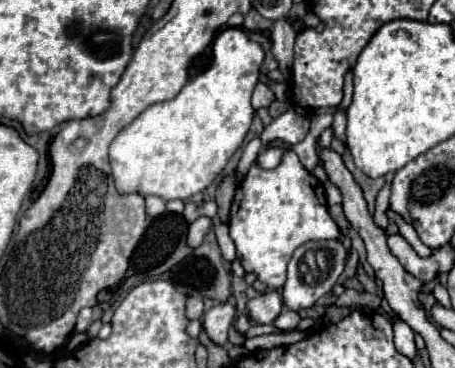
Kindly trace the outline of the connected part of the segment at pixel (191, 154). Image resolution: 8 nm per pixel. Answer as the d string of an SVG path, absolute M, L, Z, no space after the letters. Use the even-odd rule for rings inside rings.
M224 27L212 45L214 63L208 71L198 74L186 87L170 101L156 103L148 107L136 121L120 131L120 135L110 145L110 165L114 181L120 193L140 193L158 195L166 201L170 199L190 199L192 195L204 191L226 167L228 159L244 143L250 129L254 109L250 105L252 91L260 79L260 69L264 63L264 49L260 43L252 41L242 27Z

